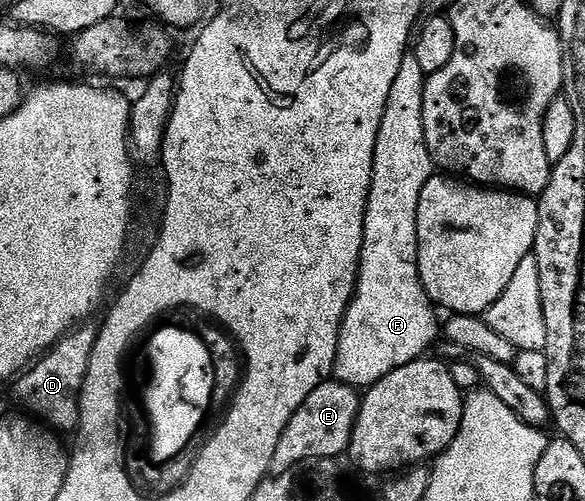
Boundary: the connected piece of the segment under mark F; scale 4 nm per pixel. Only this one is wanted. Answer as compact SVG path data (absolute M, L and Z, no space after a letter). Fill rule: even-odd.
M408 54L401 62L401 70L397 70L397 79L389 90L385 118L381 118L381 130L377 134L373 178L365 210L359 277L355 283L355 296L349 302L341 322L333 373L334 379L356 390L371 388L377 382L381 382L381 378L393 374L393 370L409 366L409 362L414 360L424 359L428 355L427 347L431 343L434 345L441 336L441 320L435 317L436 305L429 298L421 282L417 238L417 206L421 202L421 190L425 190L425 182L429 182L429 178L436 171L429 154L429 146L425 146L423 107L427 78L421 66L417 66L415 55Z

